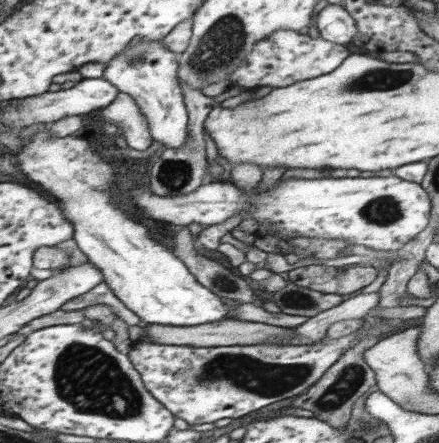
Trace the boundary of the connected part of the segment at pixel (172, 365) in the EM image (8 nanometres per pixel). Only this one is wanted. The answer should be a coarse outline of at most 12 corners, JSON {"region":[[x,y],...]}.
{"region":[[359,333],[127,353],[189,425],[303,394]]}

